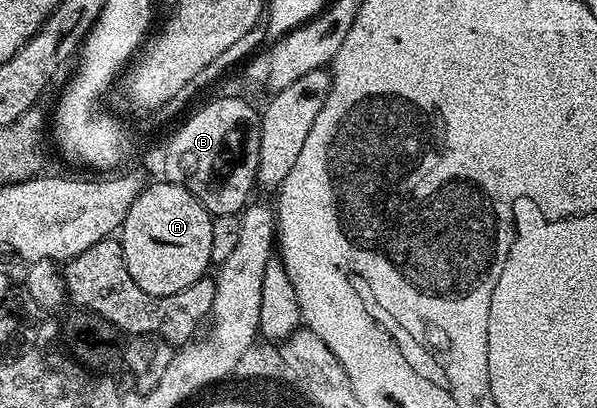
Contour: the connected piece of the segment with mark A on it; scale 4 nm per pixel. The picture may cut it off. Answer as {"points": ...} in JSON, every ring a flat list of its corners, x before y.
{"points":[[168,181,160,182,153,183,150,187,149,184,142,186,139,197,135,197,131,209,127,209,127,217,120,225,119,242,123,249,123,261,127,261,127,273,131,273,131,277,135,280,135,285,139,285,139,289,143,289,143,293,148,295,180,295,188,292,195,285,195,281,206,278,208,271,205,270,211,267,213,263,213,258,211,257,211,225,213,224,214,216,210,215,208,209,183,185]]}

